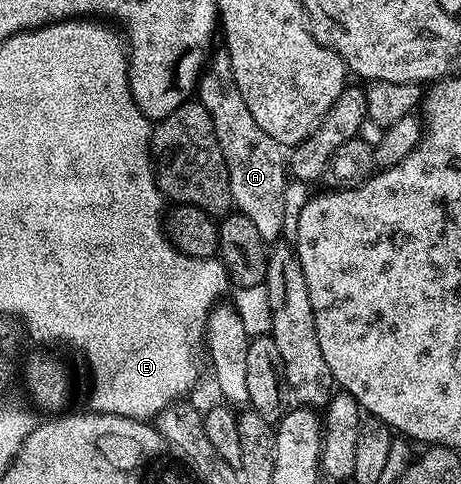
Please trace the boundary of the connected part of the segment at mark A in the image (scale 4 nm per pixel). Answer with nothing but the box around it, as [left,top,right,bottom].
[197,51,289,242]

